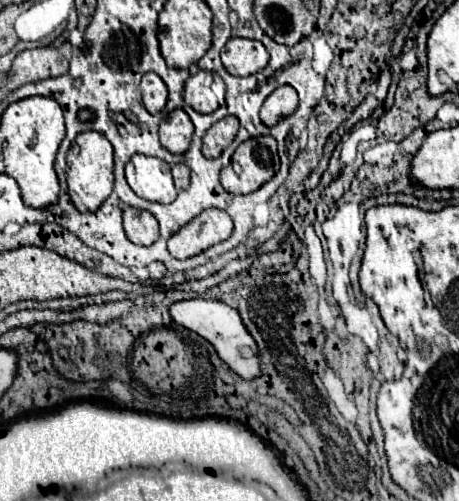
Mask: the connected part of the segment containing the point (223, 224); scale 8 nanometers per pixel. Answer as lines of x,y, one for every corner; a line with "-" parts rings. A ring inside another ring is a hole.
208,208
168,240
168,252
178,260
186,260
230,238
232,230
232,220
224,210

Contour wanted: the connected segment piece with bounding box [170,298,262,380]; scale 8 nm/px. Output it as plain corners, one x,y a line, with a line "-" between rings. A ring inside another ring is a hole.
192,298
192,300
182,300
182,302
174,302
170,306
170,316
174,318
174,322
182,324
184,328
200,334
202,338
206,338
218,352
218,356
244,380
252,380
258,378
258,374
262,374
260,370
260,362
258,362
258,346
254,342
254,338
250,338
250,332
246,330
238,310
234,310
232,306
226,306
224,302
218,300
202,300
202,298

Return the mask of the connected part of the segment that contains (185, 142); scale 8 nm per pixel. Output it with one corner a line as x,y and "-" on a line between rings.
178,108
160,122
160,144
172,154
184,154
190,146
194,124
188,114

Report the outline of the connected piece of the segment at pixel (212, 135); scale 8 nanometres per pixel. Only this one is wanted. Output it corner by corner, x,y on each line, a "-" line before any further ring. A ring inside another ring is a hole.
226,116
222,120
218,120
206,134
204,134
204,144
202,144
202,154
206,158
218,158
222,154
222,150
234,140
236,132
238,132
238,118
234,116

